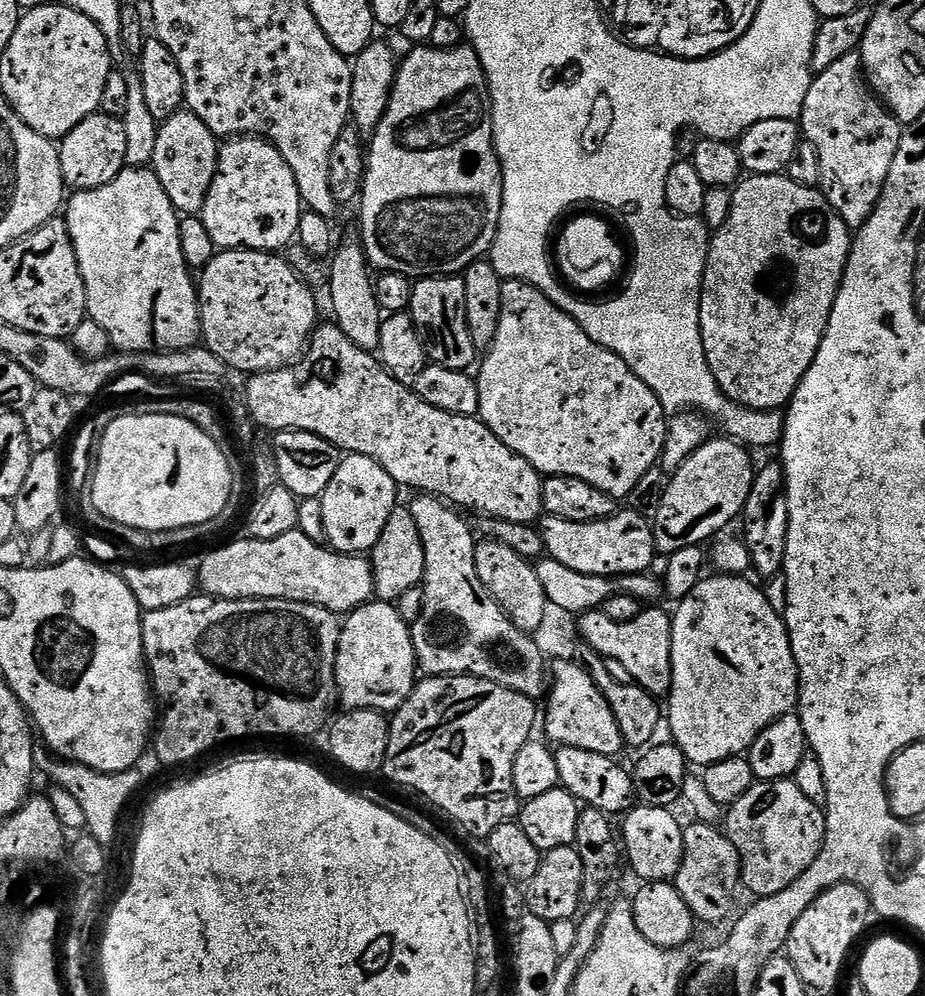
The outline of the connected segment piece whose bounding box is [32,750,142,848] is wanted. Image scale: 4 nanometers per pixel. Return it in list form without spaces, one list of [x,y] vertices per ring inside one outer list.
[[[36,750],[32,754],[32,763],[37,773],[45,772],[55,787],[70,793],[79,803],[86,816],[89,835],[105,848],[111,847],[116,836],[116,822],[130,796],[137,790],[142,776],[137,769],[122,772],[100,772],[84,764],[61,760],[47,750]]]

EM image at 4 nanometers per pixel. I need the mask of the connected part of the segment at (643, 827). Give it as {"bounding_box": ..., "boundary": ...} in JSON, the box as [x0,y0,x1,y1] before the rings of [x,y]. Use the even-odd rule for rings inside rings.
{"bounding_box":[622,804,685,882],"boundary":[[[640,804],[633,806],[623,817],[622,848],[626,853],[626,864],[632,867],[640,882],[672,882],[676,879],[684,857],[685,825],[680,824],[674,813],[672,808]]]}

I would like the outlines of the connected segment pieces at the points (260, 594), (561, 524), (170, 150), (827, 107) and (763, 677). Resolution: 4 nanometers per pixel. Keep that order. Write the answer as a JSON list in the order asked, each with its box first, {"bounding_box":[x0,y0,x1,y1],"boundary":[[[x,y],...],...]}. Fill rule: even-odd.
[{"bounding_box":[198,530,376,614],"boundary":[[[299,530],[269,540],[243,539],[224,544],[205,558],[204,569],[201,567],[198,572],[198,584],[207,595],[222,600],[293,600],[337,614],[353,612],[373,599],[376,579],[372,573],[372,561],[367,555],[333,552],[324,544],[314,543]]]},{"bounding_box":[538,510,658,576],"boundary":[[[618,510],[610,518],[602,522],[566,522],[557,516],[545,515],[539,521],[538,527],[544,539],[544,549],[547,555],[553,556],[562,566],[570,566],[570,570],[578,570],[578,574],[591,576],[635,576],[649,571],[648,568],[658,560],[656,551],[656,534],[649,517],[631,510]]]},{"bounding_box":[150,110,220,213],"boundary":[[[181,110],[159,125],[150,167],[158,182],[162,182],[162,190],[170,194],[170,202],[176,207],[177,213],[200,213],[206,202],[206,194],[214,182],[220,149],[218,137],[193,112]]]},{"bounding_box":[798,51,905,230],"boundary":[[[859,51],[838,58],[834,66],[815,73],[810,90],[804,93],[804,104],[798,110],[798,123],[802,129],[803,139],[810,141],[818,149],[818,162],[822,162],[820,188],[830,206],[844,221],[849,229],[859,230],[874,214],[880,201],[894,154],[900,149],[900,139],[905,134],[899,120],[884,107],[875,92],[872,91],[865,75],[864,64],[860,61]]]},{"bounding_box":[666,574,800,766],"boundary":[[[712,574],[701,578],[694,586],[694,590],[685,600],[675,605],[676,612],[672,616],[672,691],[666,697],[666,728],[672,731],[671,739],[684,751],[684,758],[689,765],[707,766],[714,762],[722,762],[726,758],[744,756],[748,747],[778,718],[795,713],[800,698],[800,675],[796,669],[796,659],[790,646],[788,628],[784,625],[783,615],[748,581],[744,576],[730,576],[727,574]]]}]

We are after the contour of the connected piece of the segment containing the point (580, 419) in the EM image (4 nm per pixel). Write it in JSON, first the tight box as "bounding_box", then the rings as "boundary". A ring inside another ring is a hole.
{"bounding_box":[479,280,669,498],"boundary":[[[504,280],[498,334],[483,353],[479,368],[479,419],[514,454],[526,458],[545,477],[582,478],[582,482],[590,482],[590,486],[598,486],[606,494],[628,498],[642,474],[657,467],[669,425],[662,402],[621,356],[594,342],[573,316],[566,315],[536,285]]]}

